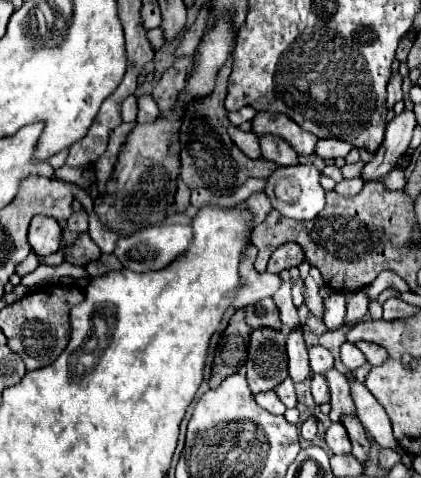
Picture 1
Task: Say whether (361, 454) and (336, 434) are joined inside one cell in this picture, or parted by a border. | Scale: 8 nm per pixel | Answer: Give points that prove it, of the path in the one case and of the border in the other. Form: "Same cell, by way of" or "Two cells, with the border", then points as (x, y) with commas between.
Two cells, with the border (340, 422), (343, 423), (343, 426), (345, 427), (345, 430), (347, 430), (347, 434), (349, 435), (349, 440), (352, 444), (352, 453)

